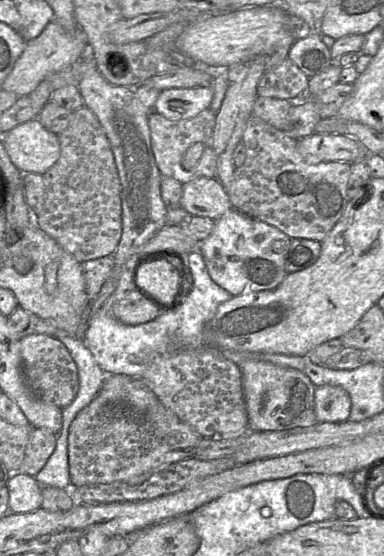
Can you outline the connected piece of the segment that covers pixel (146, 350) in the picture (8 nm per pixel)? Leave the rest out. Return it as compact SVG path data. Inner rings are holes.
M198 249L183 255L192 275L192 288L186 293L178 309L170 312L160 311L154 320L138 325L127 325L118 321L113 314L113 306L132 290L129 270L131 261L128 261L120 276L117 289L92 316L86 329L84 343L106 375L124 374L143 379L143 373L156 355L176 349L191 350L205 346L203 333L205 323L213 317L217 307L232 295L211 279Z

